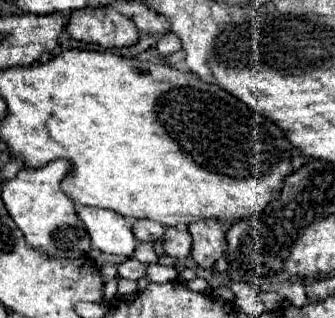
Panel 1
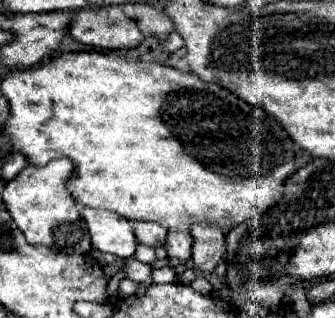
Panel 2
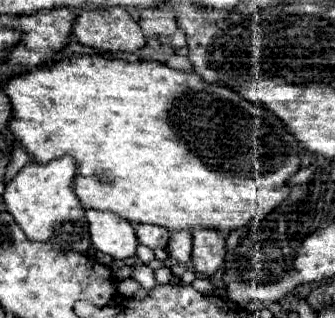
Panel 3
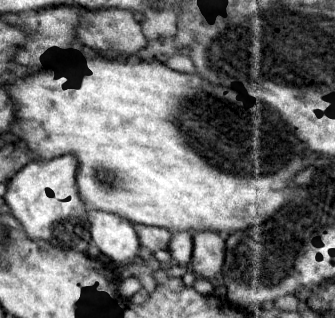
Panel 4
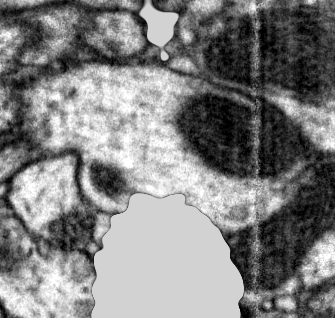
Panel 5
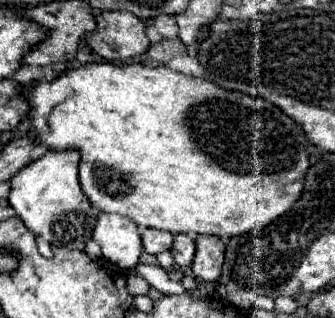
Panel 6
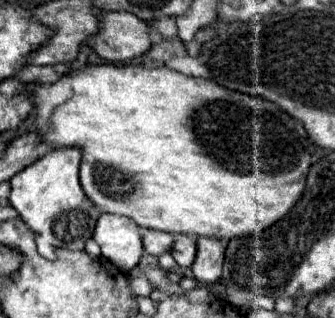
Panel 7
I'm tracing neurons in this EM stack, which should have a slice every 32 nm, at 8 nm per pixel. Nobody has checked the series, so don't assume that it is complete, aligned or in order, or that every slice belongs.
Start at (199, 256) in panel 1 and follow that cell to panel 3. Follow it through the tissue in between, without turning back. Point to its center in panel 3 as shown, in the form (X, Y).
(209, 245)

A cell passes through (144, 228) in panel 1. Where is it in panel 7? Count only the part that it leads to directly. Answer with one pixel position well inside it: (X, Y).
(156, 243)

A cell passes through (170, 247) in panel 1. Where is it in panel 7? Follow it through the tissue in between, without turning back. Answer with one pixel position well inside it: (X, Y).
(185, 249)

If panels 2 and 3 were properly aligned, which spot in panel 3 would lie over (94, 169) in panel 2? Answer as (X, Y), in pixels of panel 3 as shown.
(94, 169)

